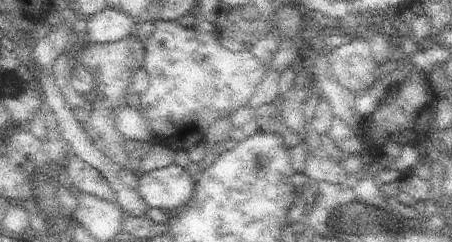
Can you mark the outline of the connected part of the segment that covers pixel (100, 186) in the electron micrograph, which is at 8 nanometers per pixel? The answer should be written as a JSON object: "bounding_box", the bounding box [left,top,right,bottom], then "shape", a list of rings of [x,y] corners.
{"bounding_box":[64,157,118,203],"shape":[[[68,157],[68,163],[64,167],[70,183],[80,191],[80,193],[88,193],[94,195],[98,199],[104,201],[112,201],[118,203],[118,197],[114,195],[114,191],[110,189],[110,185],[104,181],[104,175],[100,175],[94,167],[90,167],[88,163],[84,163],[78,157]]]}

